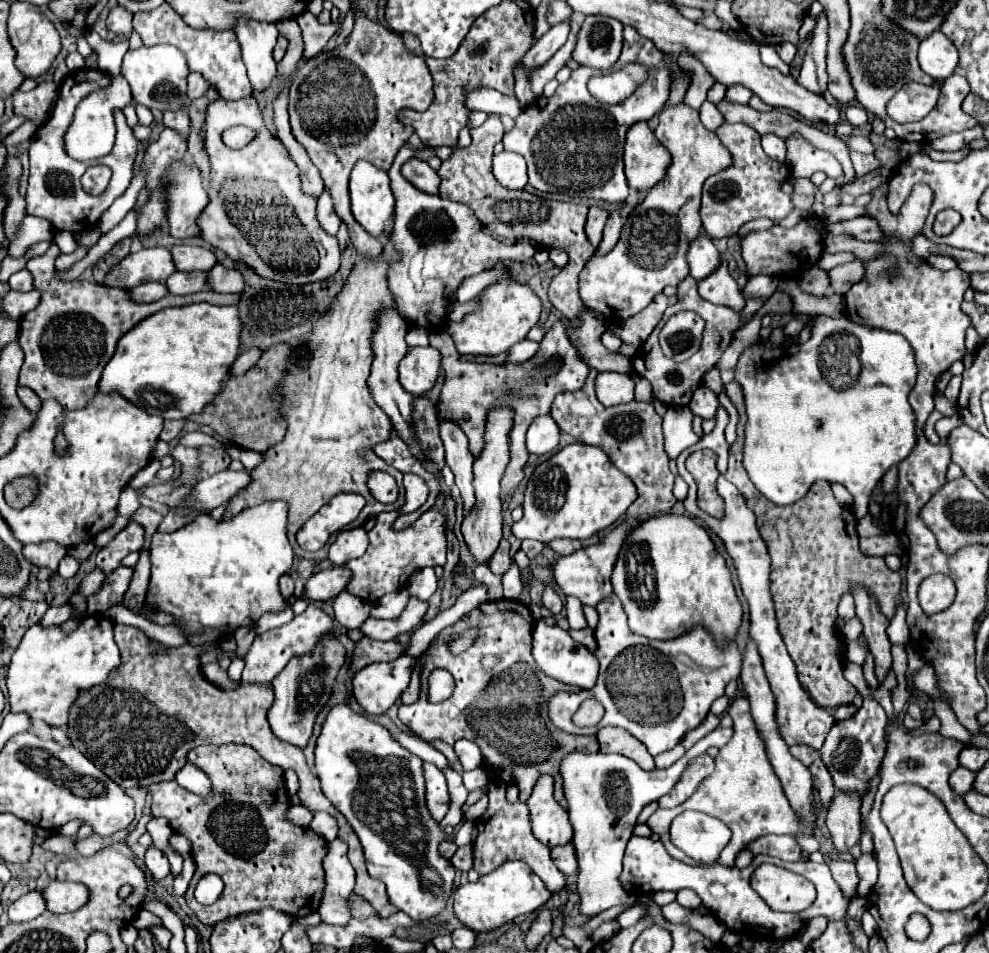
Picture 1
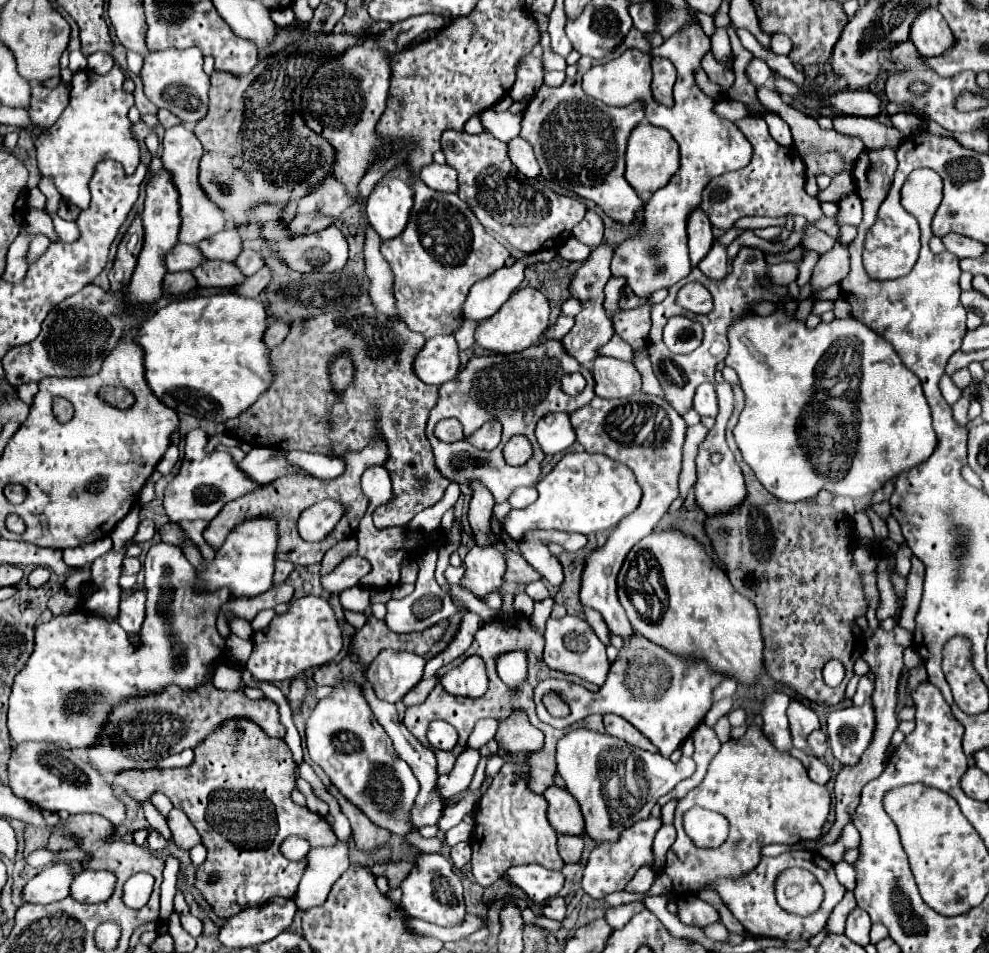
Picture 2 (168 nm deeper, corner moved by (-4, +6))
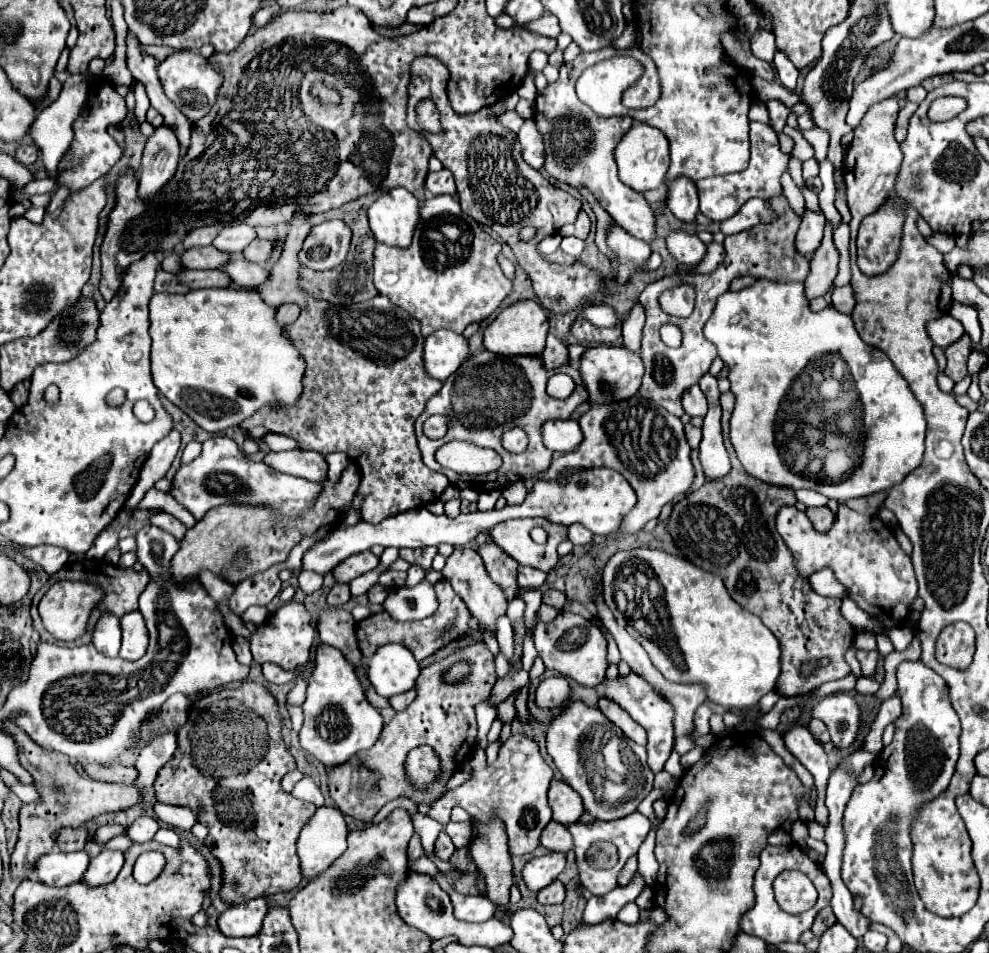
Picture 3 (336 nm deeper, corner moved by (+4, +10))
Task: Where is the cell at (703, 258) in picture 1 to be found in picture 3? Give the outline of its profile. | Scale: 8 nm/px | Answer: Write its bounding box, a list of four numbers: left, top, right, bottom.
[666,176,698,222]

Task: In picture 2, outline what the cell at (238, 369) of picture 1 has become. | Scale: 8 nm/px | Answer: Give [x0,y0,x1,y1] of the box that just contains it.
[264,322,290,348]

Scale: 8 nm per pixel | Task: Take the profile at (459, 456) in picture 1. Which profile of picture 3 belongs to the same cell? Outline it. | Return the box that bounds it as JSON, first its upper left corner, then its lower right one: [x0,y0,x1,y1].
[478,542,518,600]

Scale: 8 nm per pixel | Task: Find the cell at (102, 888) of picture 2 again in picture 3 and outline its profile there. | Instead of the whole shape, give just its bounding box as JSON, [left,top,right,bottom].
[84,850,124,886]

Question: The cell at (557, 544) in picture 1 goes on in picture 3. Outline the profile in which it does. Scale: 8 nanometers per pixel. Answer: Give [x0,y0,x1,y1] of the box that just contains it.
[490,518,566,572]

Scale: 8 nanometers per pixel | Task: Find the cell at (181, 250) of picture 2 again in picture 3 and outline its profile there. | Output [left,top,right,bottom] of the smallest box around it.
[182,246,232,270]

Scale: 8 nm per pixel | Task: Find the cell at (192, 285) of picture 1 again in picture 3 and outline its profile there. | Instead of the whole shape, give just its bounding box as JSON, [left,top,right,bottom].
[222,254,270,286]

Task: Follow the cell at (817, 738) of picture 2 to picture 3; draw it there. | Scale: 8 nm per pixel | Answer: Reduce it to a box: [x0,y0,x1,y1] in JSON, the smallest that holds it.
[808,718,830,744]

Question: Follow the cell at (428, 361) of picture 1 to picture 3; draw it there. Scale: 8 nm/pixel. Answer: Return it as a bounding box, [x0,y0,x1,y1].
[424,330,468,380]

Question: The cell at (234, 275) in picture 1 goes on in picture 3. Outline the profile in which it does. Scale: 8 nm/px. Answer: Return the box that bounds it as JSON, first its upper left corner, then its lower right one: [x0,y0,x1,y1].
[242,240,274,264]

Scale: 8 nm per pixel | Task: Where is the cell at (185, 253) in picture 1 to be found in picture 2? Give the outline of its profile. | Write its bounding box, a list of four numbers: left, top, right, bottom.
[198,230,242,262]

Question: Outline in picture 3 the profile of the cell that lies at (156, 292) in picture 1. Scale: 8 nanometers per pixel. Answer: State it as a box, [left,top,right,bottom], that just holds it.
[178,270,232,288]

